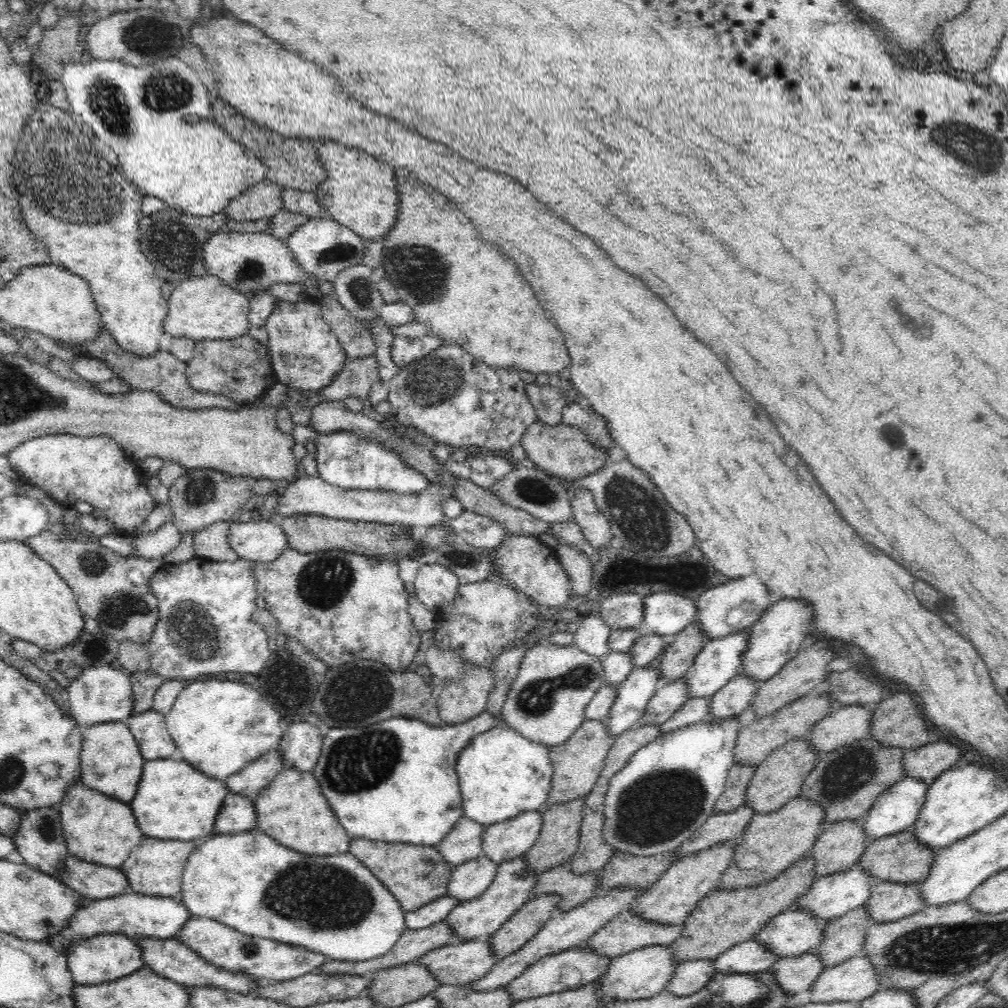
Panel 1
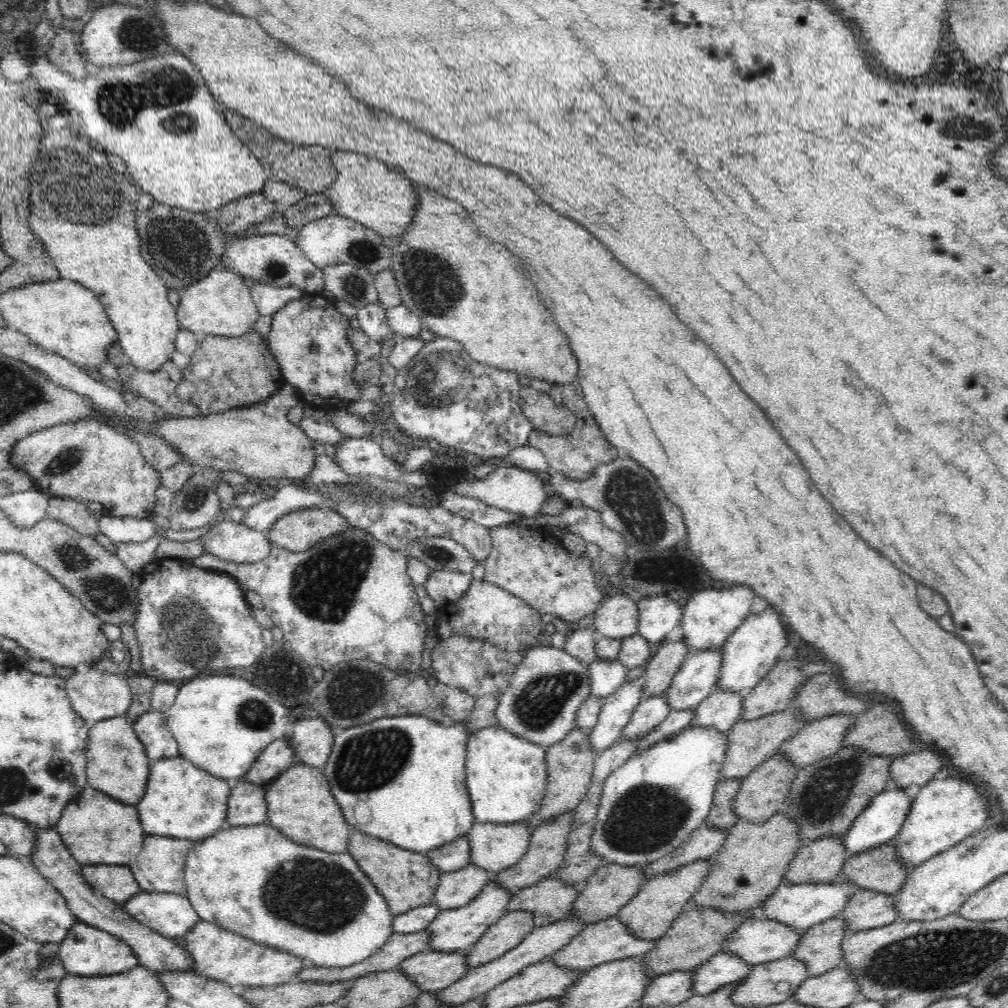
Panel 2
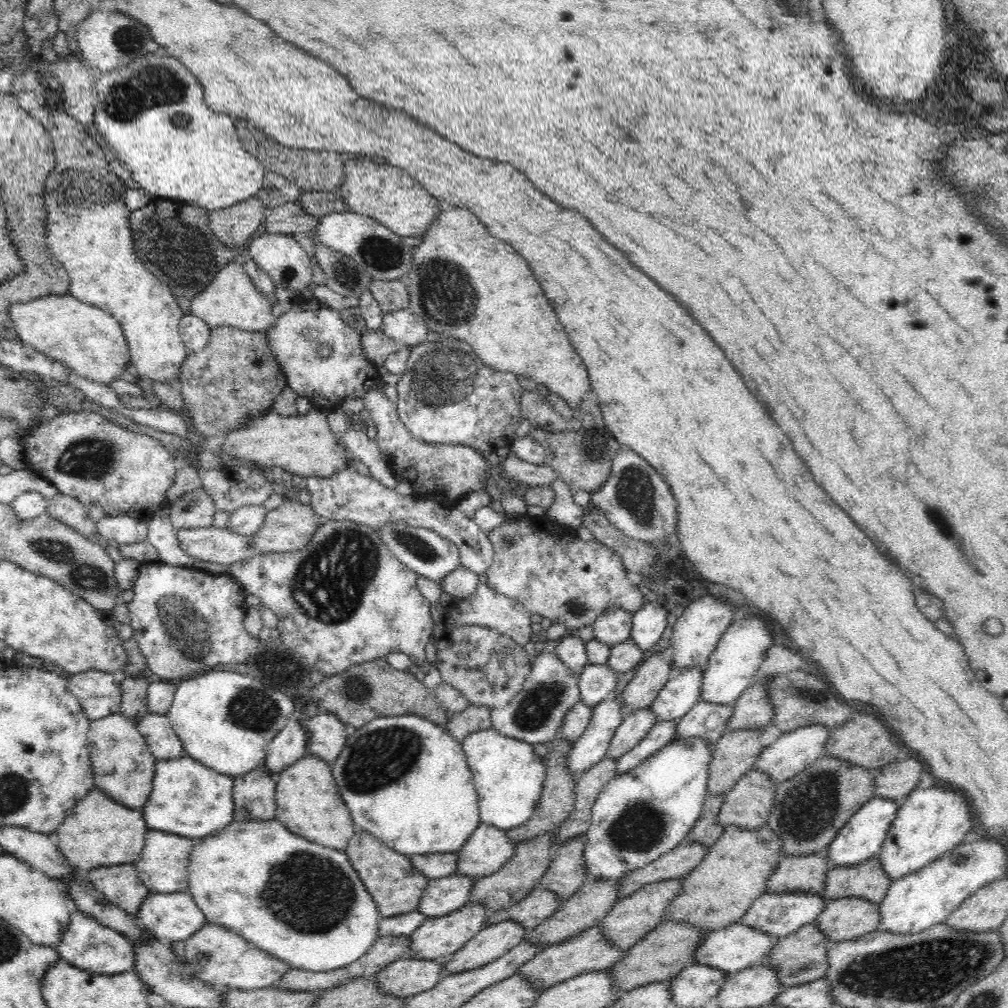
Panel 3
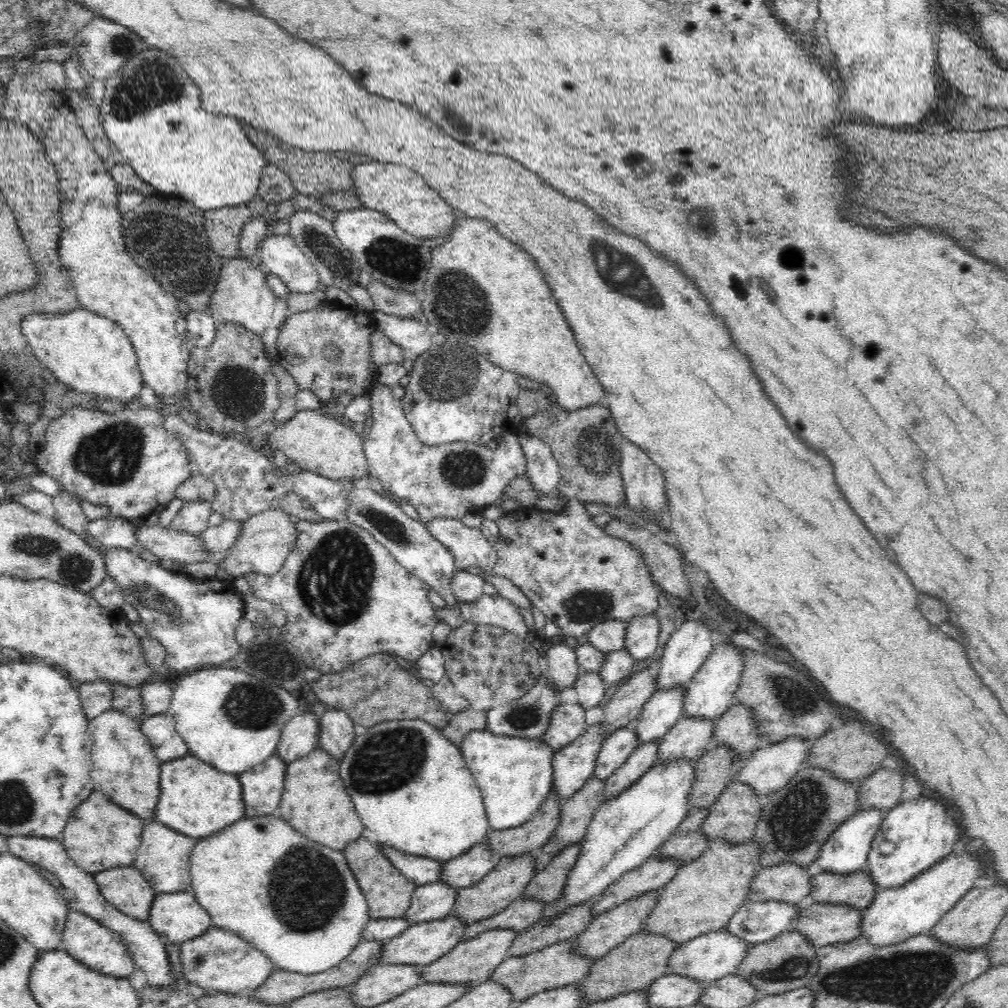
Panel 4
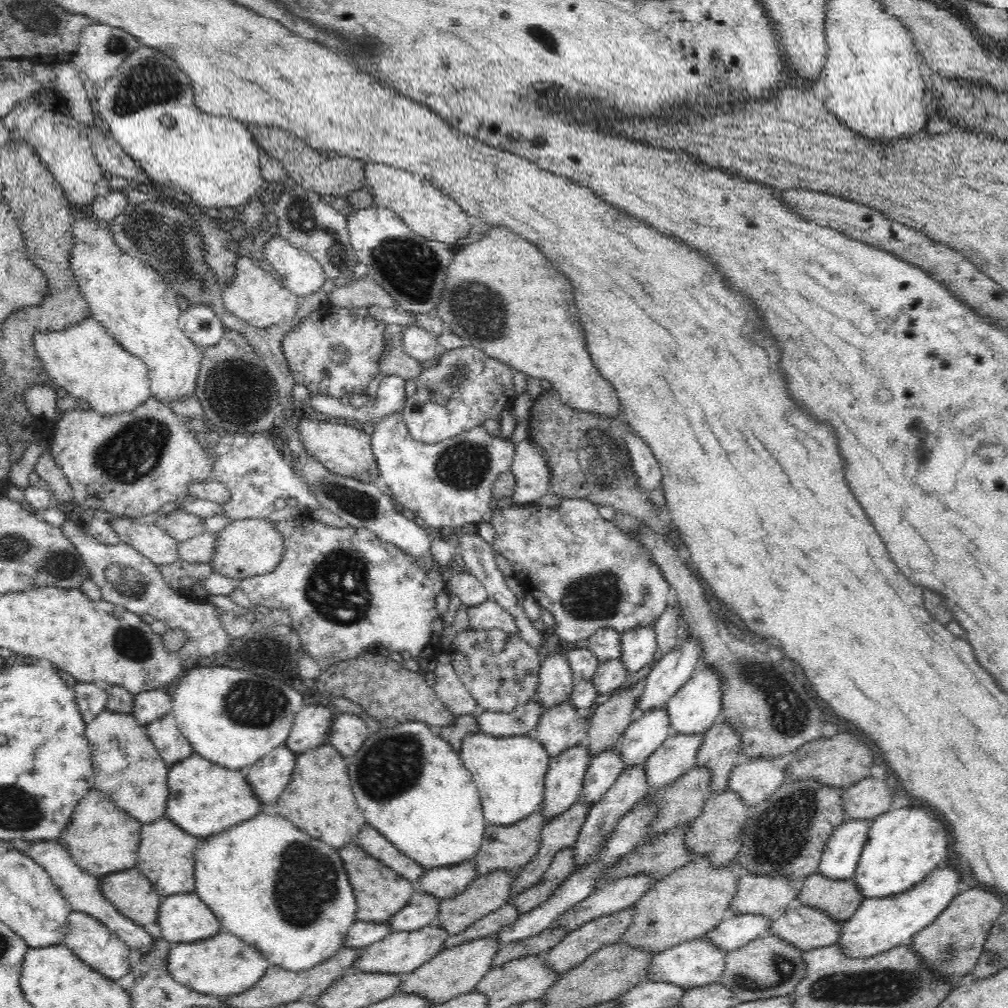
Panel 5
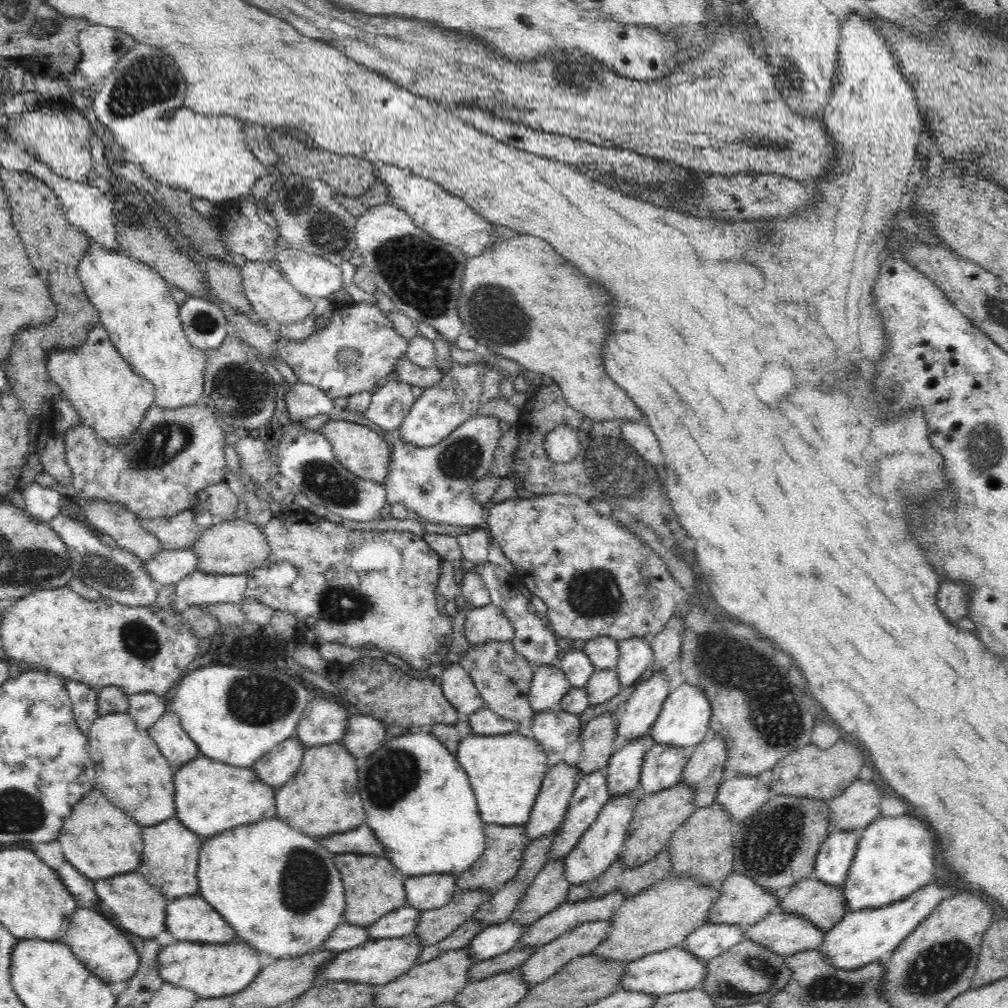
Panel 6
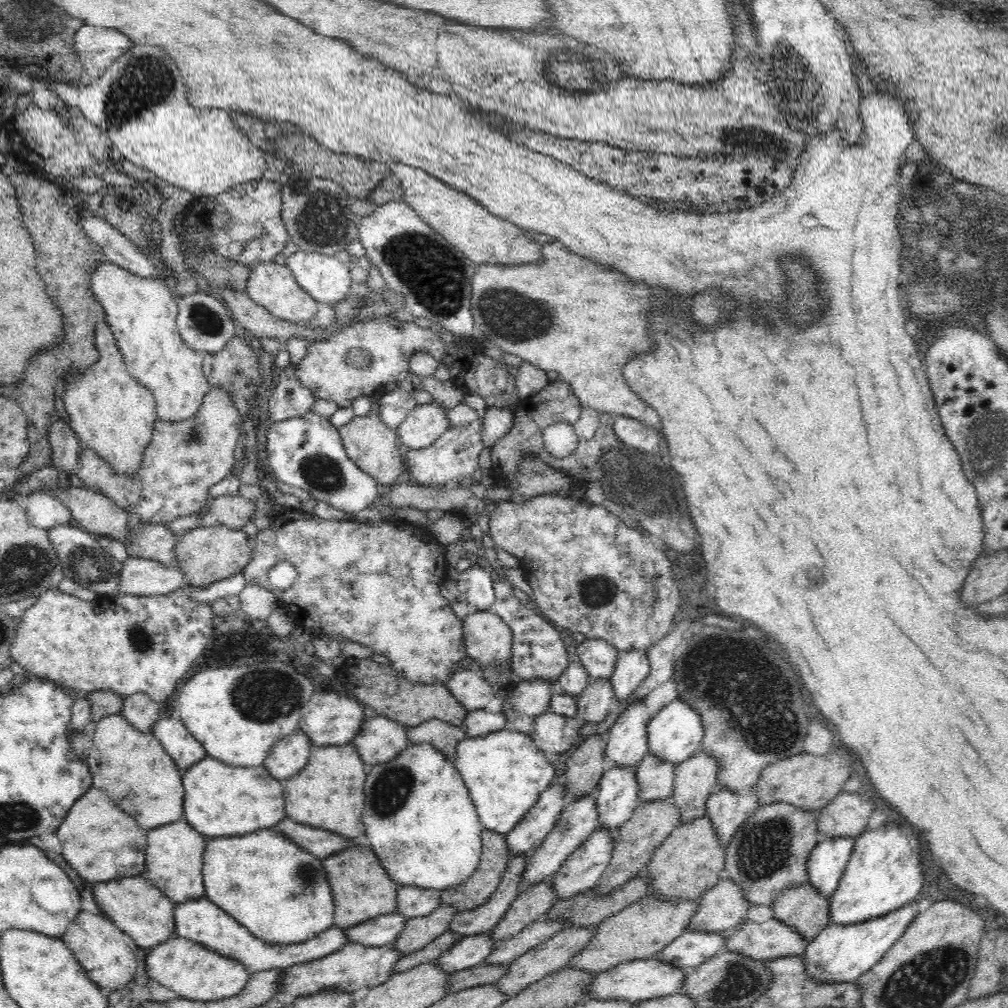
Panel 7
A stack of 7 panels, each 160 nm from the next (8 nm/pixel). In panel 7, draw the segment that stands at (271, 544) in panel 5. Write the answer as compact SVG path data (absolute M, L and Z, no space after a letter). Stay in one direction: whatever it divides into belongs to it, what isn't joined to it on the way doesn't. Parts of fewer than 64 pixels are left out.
M198 526L181 532L174 546L175 562L181 567L185 585L206 588L218 580L226 580L243 573L253 554L253 541L243 529L234 530L229 526Z

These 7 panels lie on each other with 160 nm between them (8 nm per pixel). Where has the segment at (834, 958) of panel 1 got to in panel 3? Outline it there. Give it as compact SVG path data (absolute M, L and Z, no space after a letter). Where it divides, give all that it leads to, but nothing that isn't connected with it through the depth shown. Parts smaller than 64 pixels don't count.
M816 923L802 926L788 936L779 939L777 944L766 956L764 964L774 967L778 971L778 979L783 988L798 986L826 976L828 972L828 957L826 950L828 947L828 937L822 933Z

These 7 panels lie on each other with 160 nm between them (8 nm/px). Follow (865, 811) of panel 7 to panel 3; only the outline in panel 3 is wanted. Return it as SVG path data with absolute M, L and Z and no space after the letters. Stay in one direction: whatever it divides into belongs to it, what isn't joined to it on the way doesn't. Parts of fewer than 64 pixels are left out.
M916 760L892 762L881 767L881 771L874 775L874 795L888 798L899 804L918 785L924 766Z

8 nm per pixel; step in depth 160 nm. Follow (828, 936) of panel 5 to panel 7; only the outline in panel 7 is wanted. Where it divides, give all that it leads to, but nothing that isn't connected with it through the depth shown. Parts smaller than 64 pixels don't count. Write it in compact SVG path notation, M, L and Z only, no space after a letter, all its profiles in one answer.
M773 917L762 923L747 919L727 938L725 948L754 960L768 962L777 958L802 956L808 943L794 927Z

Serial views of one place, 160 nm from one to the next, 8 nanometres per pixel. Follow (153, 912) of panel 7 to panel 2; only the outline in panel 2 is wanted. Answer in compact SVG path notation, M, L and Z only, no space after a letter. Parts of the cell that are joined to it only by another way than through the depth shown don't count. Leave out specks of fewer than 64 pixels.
M81 864L81 874L92 888L119 904L142 891L127 865Z

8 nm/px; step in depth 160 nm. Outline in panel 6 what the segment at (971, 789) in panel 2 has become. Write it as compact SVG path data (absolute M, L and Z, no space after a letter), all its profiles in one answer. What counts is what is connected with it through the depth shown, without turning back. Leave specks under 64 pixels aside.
M910 814L874 819L860 834L858 848L842 886L848 912L880 909L927 885L936 870L934 834Z

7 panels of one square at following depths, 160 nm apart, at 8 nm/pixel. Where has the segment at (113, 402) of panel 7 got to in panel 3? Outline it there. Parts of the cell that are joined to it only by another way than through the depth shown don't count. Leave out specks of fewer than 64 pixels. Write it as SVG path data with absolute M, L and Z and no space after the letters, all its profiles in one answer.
M72 293L44 295L9 306L16 335L54 361L63 362L74 374L108 386L128 369L131 356L121 323L105 310L78 300Z

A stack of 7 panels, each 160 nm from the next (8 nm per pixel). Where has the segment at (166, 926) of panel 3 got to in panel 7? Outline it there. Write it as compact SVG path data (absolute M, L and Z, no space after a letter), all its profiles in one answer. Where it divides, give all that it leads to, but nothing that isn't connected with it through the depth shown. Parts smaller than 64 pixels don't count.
M206 896L176 904L174 906L174 920L176 920L175 936L202 943L206 948L242 963L250 974L272 969L282 970L301 962L324 958L327 954L340 950L348 943L346 931L342 927L332 925L316 938L306 940L306 942L270 944L261 938L256 938L245 926L236 922Z

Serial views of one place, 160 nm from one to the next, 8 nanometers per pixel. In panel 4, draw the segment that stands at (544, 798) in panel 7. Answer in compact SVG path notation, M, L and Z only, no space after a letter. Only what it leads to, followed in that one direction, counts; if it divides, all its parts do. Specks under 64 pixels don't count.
M594 724L574 742L555 752L553 786L560 804L580 790L593 775L605 737L602 724Z

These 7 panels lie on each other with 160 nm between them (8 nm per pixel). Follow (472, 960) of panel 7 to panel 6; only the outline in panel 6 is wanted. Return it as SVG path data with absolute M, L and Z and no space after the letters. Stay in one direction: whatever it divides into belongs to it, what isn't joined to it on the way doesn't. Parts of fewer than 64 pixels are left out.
M508 919L488 925L467 946L470 955L481 961L508 952L516 947L516 942L525 930L525 926Z

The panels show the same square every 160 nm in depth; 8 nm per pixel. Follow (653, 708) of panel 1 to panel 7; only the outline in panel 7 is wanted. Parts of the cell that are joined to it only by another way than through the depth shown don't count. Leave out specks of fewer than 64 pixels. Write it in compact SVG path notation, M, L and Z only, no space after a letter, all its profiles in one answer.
M594 791L590 794L576 797L566 803L556 826L544 839L542 846L539 846L528 856L528 864L526 864L526 870L524 870L522 880L520 880L519 892L534 883L552 878L565 860L577 851L579 846L586 842L588 837L597 829L598 809L596 809L596 796L597 793Z

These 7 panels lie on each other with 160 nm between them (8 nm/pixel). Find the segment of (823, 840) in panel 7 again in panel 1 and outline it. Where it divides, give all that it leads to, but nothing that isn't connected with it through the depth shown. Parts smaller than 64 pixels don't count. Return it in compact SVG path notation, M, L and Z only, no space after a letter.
M905 776L882 792L865 816L867 843L912 829L926 800L928 788L922 779Z

